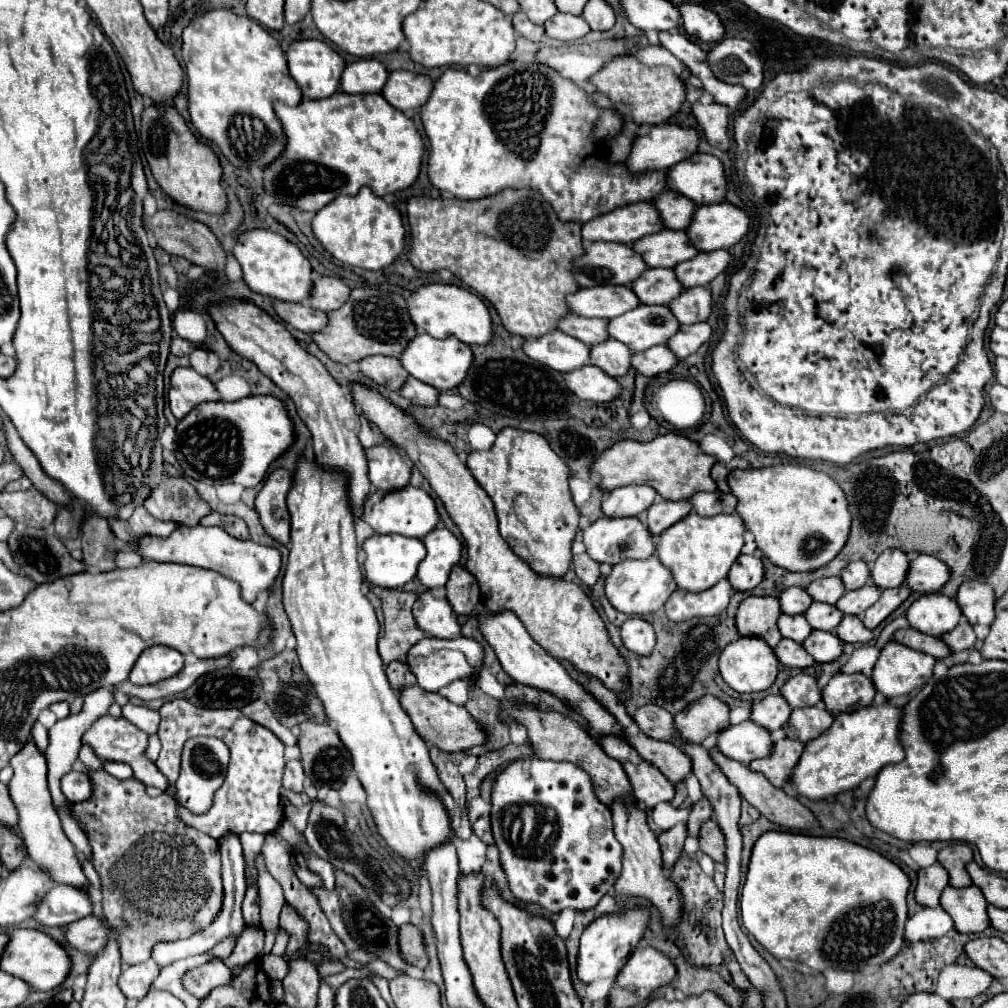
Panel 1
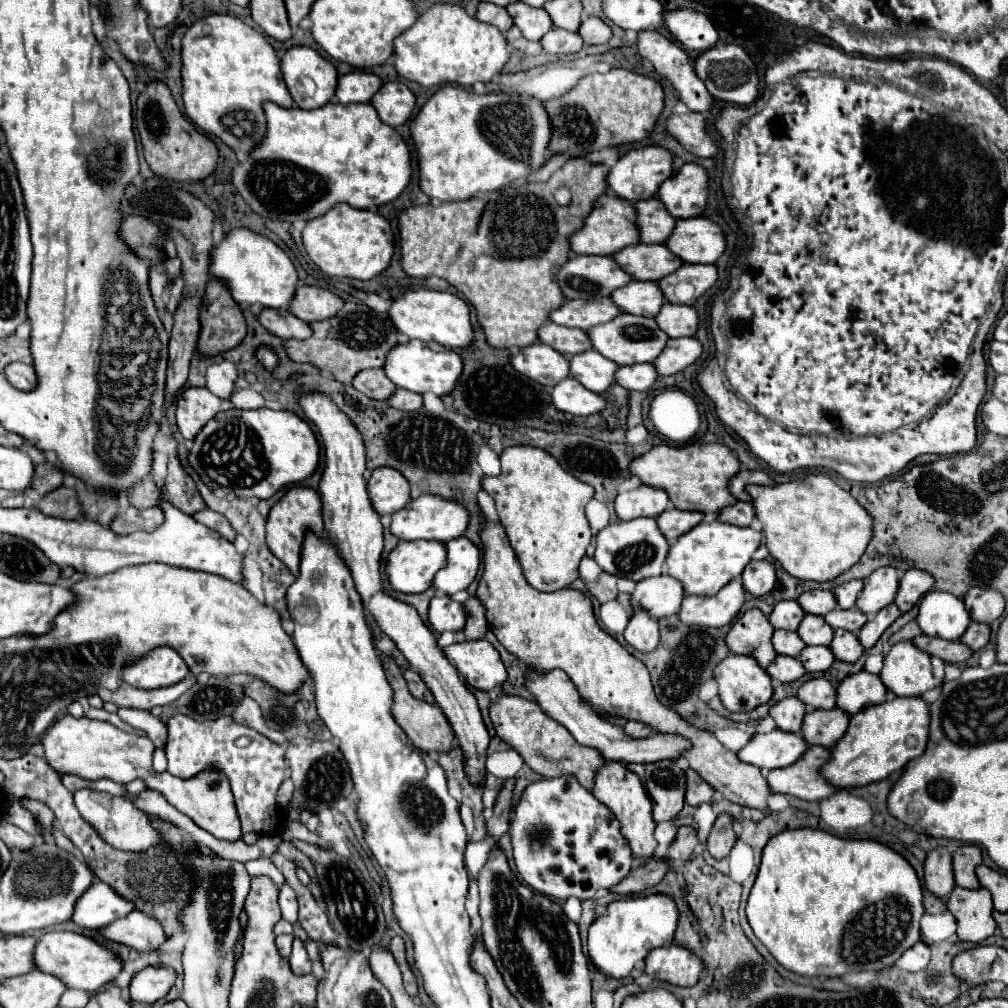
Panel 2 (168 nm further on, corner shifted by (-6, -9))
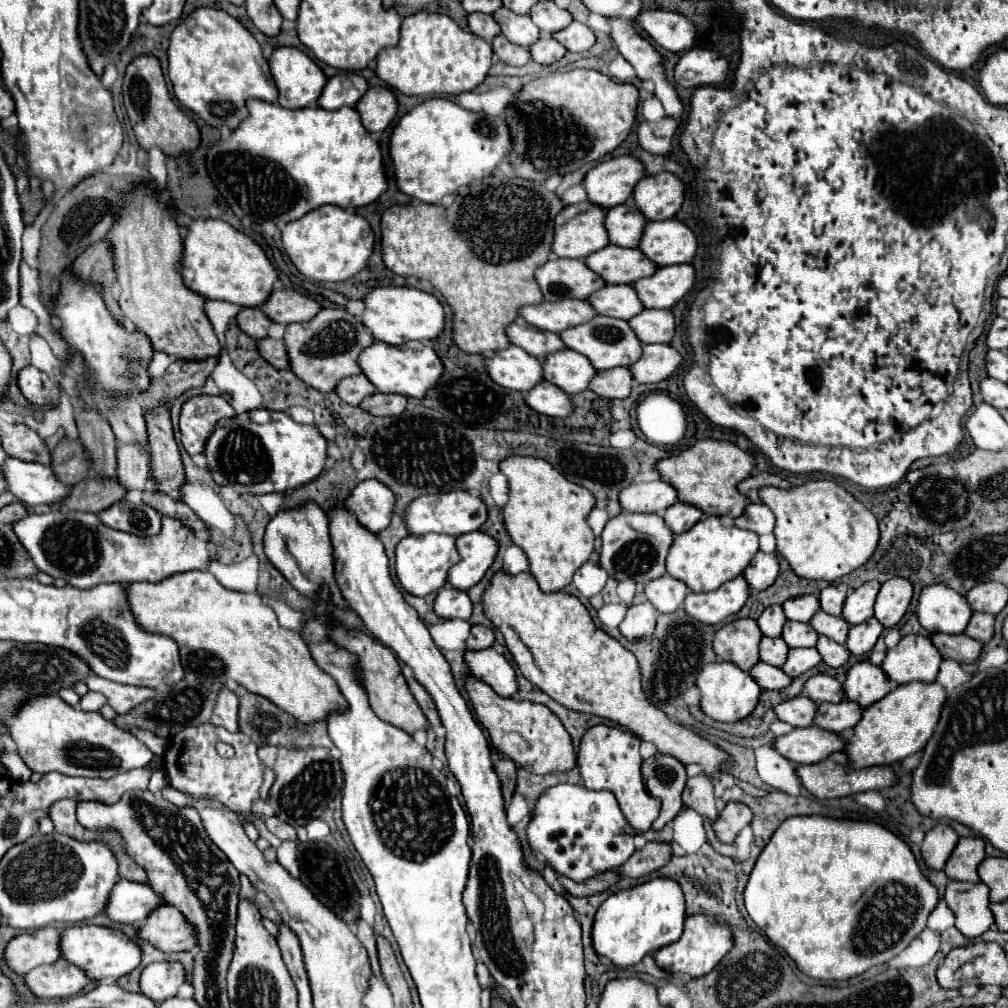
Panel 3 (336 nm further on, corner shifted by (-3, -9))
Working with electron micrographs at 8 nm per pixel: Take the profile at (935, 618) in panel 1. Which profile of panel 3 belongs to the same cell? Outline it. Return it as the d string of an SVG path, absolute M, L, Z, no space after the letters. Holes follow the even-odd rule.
M929 585L919 595L917 617L923 629L929 633L963 633L971 619L973 611L969 609L963 595L945 587ZM933 627L951 627L951 629L933 629Z

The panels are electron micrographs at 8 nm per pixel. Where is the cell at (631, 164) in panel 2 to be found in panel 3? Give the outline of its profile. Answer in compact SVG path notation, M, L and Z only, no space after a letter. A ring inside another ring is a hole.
M619 155L609 161L597 163L585 175L589 201L607 209L627 203L643 177L645 165L633 155Z

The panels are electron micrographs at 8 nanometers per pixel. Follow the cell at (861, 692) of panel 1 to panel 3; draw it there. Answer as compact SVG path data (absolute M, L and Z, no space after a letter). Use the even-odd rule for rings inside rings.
M861 661L849 669L843 689L849 701L865 709L891 691L891 681L885 677L881 667L871 665L869 661Z

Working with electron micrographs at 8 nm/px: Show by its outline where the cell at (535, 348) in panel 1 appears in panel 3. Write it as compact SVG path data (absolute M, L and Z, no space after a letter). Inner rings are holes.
M517 345L495 351L487 357L487 371L499 385L527 393L543 381L543 361Z

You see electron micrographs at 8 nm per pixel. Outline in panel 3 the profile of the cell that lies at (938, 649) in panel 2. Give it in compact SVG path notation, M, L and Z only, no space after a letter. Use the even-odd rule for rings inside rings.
M935 633L931 635L931 643L937 647L943 659L953 659L957 663L973 663L983 649L983 643L973 641L963 633L961 635Z

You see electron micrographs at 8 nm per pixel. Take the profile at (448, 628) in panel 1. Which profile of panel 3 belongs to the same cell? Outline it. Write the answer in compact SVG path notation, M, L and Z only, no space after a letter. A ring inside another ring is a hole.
M445 587L437 593L433 609L439 617L443 619L469 619L471 617L471 599L467 597L465 591L453 589L453 587Z

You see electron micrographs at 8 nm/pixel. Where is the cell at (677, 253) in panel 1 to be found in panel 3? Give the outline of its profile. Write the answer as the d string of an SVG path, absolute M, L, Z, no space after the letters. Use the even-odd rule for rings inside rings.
M607 245L605 249L587 257L585 263L613 285L635 283L643 277L651 277L657 271L657 265L649 261L641 249L625 249L617 245Z

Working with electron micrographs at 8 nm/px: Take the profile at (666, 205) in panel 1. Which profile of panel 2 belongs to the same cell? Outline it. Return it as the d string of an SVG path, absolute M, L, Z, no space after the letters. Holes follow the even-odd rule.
M656 197L638 201L634 209L636 209L636 225L640 233L640 243L652 245L652 243L662 243L664 239L668 239L676 219L670 213L666 213L664 205Z

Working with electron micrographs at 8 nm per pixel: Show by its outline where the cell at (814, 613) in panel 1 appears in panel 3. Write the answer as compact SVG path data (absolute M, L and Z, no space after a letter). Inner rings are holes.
M787 621L785 629L781 633L785 643L793 647L815 647L819 633L809 625L809 623L797 623L797 621Z

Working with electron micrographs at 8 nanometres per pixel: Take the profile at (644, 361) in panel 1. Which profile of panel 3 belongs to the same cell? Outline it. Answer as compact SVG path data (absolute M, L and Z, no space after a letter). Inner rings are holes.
M617 367L607 371L597 371L593 381L589 383L589 389L607 399L625 399L629 397L633 383L635 381L629 367Z

